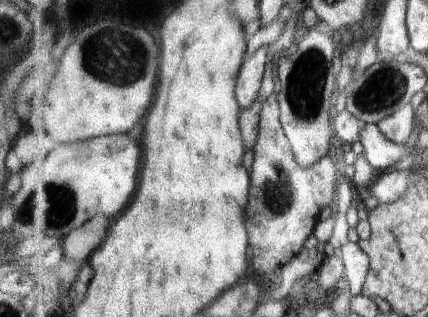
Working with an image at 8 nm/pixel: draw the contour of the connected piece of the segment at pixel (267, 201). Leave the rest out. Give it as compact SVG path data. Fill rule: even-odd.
M274 92L264 103L261 119L260 135L255 145L254 185L252 185L252 201L248 207L248 231L252 237L252 251L254 251L254 269L266 275L274 275L275 271L290 263L294 257L303 256L306 252L308 239L315 235L320 215L324 207L332 205L336 201L338 193L338 169L336 159L328 154L322 162L312 167L305 168L296 157L295 149L291 144L288 134L285 132L281 118L281 103L279 94Z

